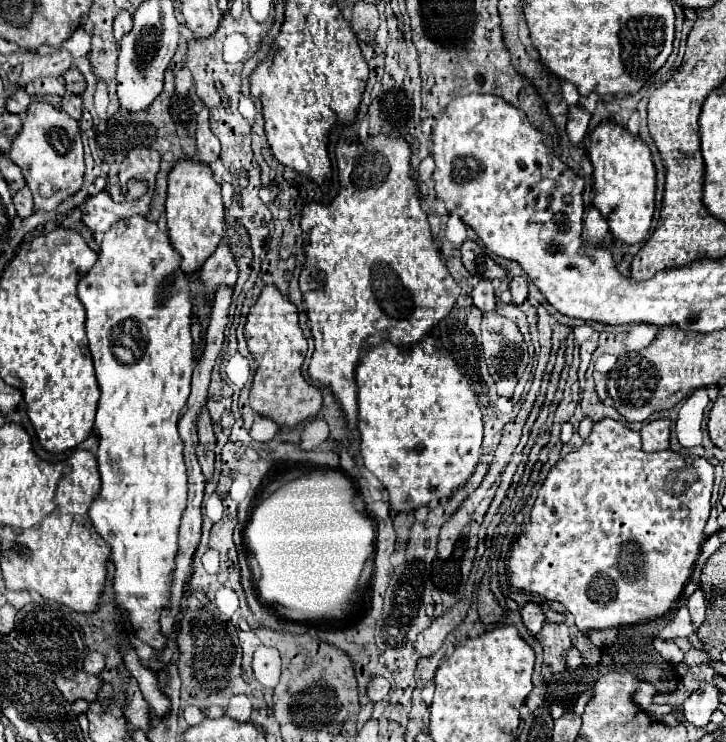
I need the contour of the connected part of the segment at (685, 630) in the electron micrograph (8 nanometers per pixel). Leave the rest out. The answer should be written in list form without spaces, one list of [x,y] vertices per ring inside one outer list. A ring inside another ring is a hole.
[[[681,605],[679,611],[675,613],[675,617],[661,629],[657,631],[655,637],[664,640],[674,640],[676,638],[686,638],[695,633],[695,627],[691,623],[690,615],[687,613],[687,607]]]

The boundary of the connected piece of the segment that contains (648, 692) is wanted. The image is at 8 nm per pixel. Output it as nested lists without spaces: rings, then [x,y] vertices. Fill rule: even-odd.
[[[643,681],[643,683],[639,685],[639,689],[635,691],[635,701],[637,701],[637,705],[639,705],[641,709],[647,709],[649,705],[653,705],[655,695],[657,695],[657,689],[655,689],[651,683]]]

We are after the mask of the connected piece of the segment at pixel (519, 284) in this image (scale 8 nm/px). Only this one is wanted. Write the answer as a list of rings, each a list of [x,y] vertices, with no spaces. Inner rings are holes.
[[[513,277],[511,285],[509,285],[509,291],[511,291],[513,303],[521,305],[527,299],[527,281],[523,277]]]

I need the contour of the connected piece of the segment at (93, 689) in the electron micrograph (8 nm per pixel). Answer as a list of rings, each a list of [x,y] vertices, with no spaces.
[[[79,669],[77,675],[71,677],[69,681],[63,677],[55,677],[55,681],[57,681],[63,697],[71,703],[77,699],[93,701],[97,697],[99,687],[101,687],[101,677],[99,675],[87,675],[83,669]]]

